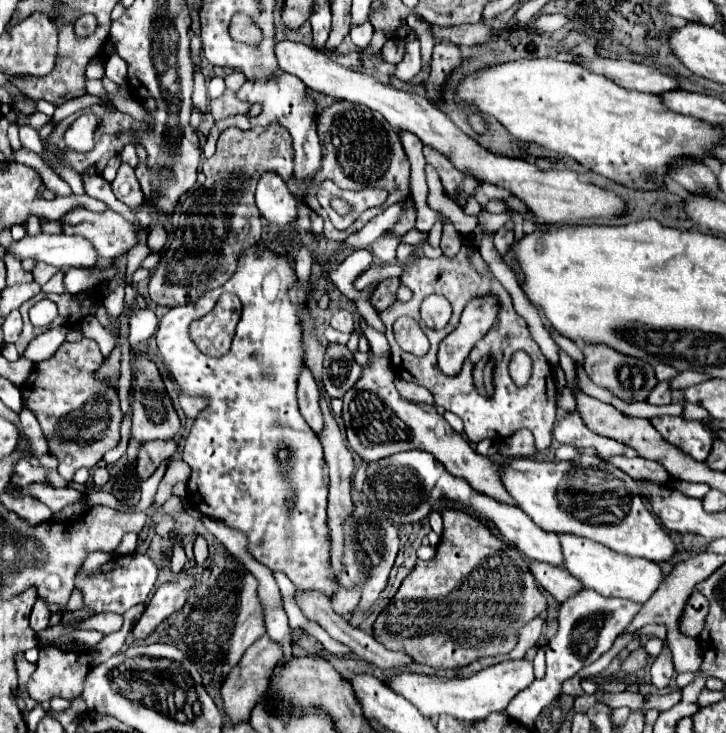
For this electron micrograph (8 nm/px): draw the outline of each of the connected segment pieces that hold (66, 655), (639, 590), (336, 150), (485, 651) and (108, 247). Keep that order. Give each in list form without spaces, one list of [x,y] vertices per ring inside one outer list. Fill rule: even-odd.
[[[44,646],[40,648],[36,672],[28,680],[28,694],[36,702],[46,702],[52,696],[72,700],[82,692],[86,674],[88,658],[80,658],[78,652]]]
[[[560,534],[558,538],[562,544],[562,552],[564,552],[564,568],[574,578],[578,578],[584,584],[584,588],[596,590],[602,596],[608,596],[608,598],[618,596],[618,598],[628,598],[632,602],[644,604],[664,580],[662,568],[654,562],[644,560],[644,558],[620,554],[620,552],[614,552],[602,544],[596,544],[592,540],[572,536],[572,534]]]
[[[340,100],[328,108],[322,108],[316,120],[320,144],[324,148],[318,180],[330,178],[338,188],[344,190],[384,188],[390,194],[386,204],[396,204],[396,200],[410,196],[410,162],[398,134],[384,120],[384,116],[364,108],[362,104]]]
[[[446,508],[442,510],[442,520],[444,532],[442,542],[436,548],[436,558],[430,562],[416,562],[396,596],[378,616],[374,624],[374,638],[388,650],[402,650],[410,654],[420,666],[430,666],[438,672],[452,672],[482,656],[508,654],[516,644],[520,628],[524,628],[540,612],[548,610],[548,604],[532,572],[528,570],[524,556],[516,548],[504,544],[490,532],[488,526],[462,510]],[[434,614],[442,614],[442,630],[434,628]]]
[[[76,208],[64,216],[64,234],[78,234],[92,242],[100,258],[116,258],[120,252],[128,252],[138,244],[136,222],[122,218],[114,210],[94,214],[84,208]]]

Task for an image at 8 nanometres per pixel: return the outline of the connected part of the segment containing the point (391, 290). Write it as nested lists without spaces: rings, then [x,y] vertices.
[[[388,278],[388,280],[382,280],[378,284],[378,288],[374,290],[370,302],[372,302],[372,308],[376,312],[382,312],[384,308],[388,308],[394,300],[396,300],[396,290],[400,286],[400,280],[398,278]]]

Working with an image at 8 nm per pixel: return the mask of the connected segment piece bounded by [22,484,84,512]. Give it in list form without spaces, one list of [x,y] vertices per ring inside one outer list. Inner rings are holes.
[[[36,484],[36,486],[26,486],[22,488],[22,496],[34,496],[36,500],[44,502],[52,512],[62,510],[68,504],[74,504],[80,500],[84,492],[78,492],[74,488],[52,488],[52,486],[44,486],[44,484]]]

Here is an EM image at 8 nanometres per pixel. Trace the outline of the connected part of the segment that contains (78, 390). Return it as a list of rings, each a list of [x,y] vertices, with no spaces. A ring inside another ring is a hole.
[[[94,340],[64,342],[48,360],[34,364],[28,380],[20,386],[24,406],[30,408],[50,444],[50,454],[58,458],[60,476],[70,482],[78,468],[94,468],[102,456],[120,442],[122,410],[118,388],[112,384],[96,384],[96,368],[100,368],[100,348]]]

